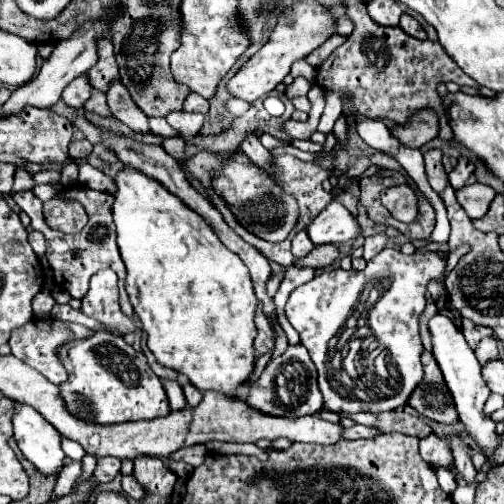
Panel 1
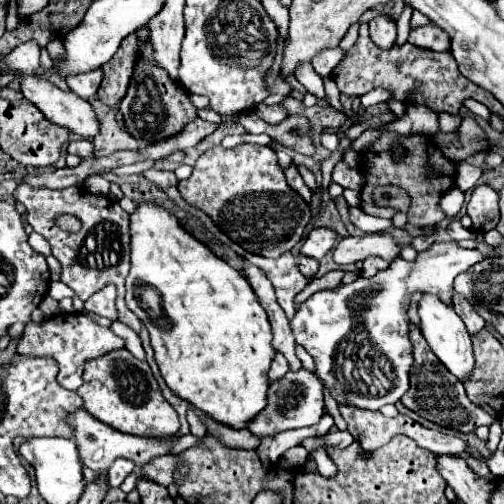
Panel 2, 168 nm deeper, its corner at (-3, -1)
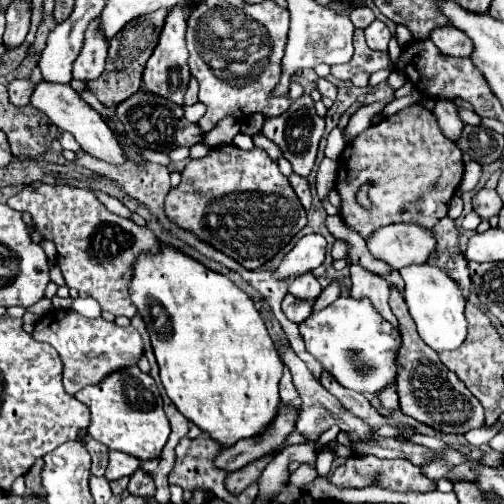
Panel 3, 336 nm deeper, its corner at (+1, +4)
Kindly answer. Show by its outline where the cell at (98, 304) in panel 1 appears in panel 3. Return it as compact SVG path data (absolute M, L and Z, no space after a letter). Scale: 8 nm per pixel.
M78 298L72 302L72 310L82 314L82 316L88 316L88 318L98 318L102 308L96 304L96 300L90 300L90 298Z

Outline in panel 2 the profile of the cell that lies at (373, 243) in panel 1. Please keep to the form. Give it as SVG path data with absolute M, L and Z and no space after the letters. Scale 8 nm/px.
M368 257L368 259L364 261L362 269L360 269L360 275L372 277L372 275L376 275L380 269L386 269L386 265L388 265L388 261L382 259L382 257Z

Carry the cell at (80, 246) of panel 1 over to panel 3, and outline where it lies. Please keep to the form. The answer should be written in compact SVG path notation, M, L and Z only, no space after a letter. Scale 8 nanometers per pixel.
M28 184L20 194L8 200L8 206L18 212L28 212L46 240L52 240L58 250L58 266L68 288L78 290L80 298L94 298L102 310L114 316L136 314L130 300L130 278L134 264L142 252L160 252L160 244L150 228L140 228L132 220L120 218L106 210L94 192L74 186Z

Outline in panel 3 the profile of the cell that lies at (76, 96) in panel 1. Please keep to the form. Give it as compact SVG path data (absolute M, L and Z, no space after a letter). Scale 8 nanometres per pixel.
M94 18L86 28L84 46L80 56L74 62L74 78L78 80L94 80L104 72L104 62L108 56L110 42L100 32L100 18Z

